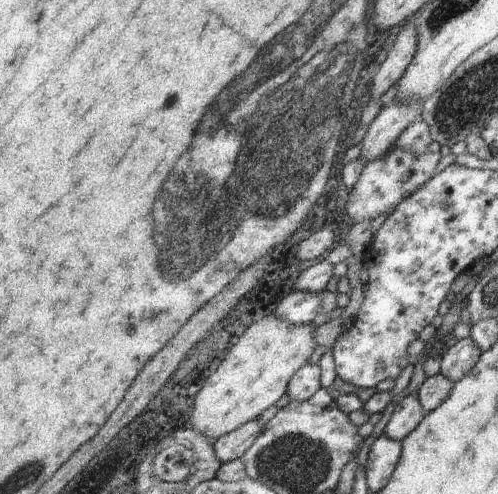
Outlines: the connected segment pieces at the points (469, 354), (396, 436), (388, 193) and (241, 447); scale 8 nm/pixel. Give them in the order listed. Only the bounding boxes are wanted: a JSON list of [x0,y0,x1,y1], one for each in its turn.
[[440,336,482,383],[383,395,427,441],[345,119,445,223],[212,419,264,465]]

